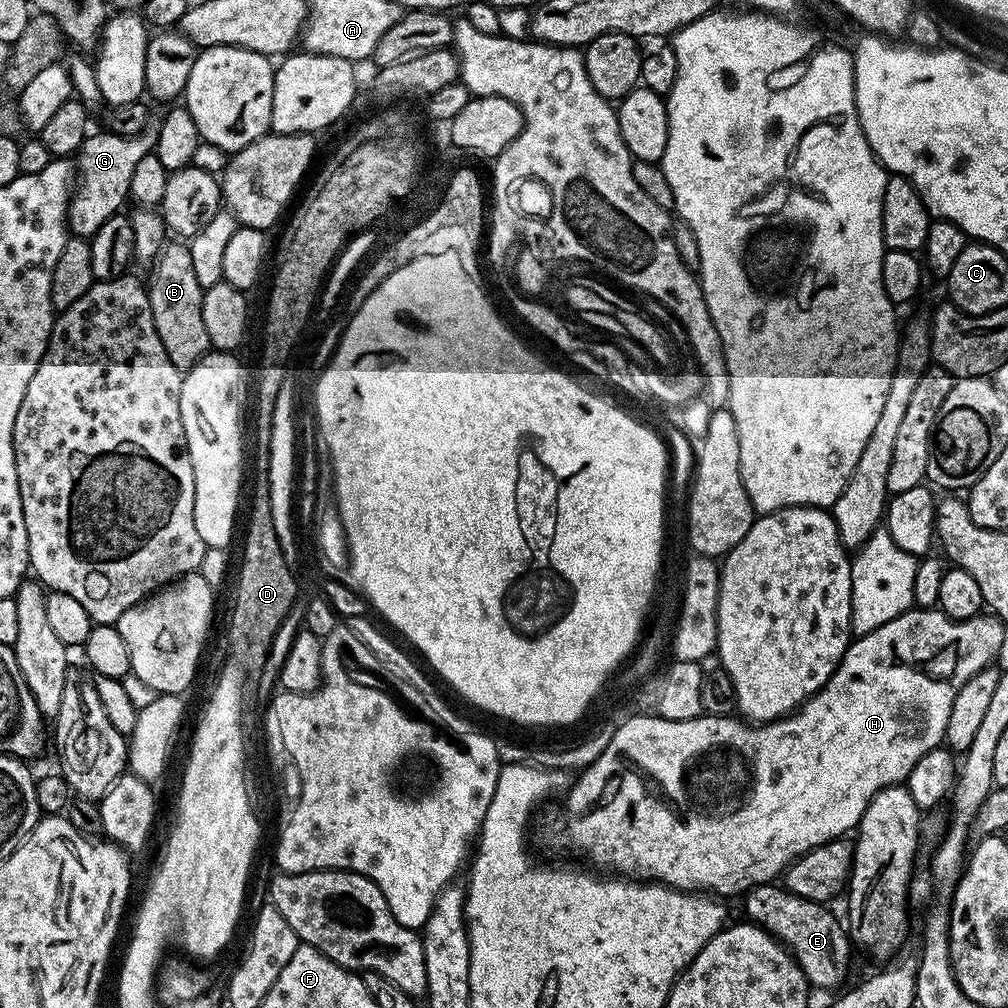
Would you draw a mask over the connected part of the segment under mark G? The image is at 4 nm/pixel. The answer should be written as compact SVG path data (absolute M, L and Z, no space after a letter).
M107 130L89 135L80 147L74 164L78 169L80 185L75 185L68 202L67 225L71 235L76 238L90 238L100 229L106 218L117 215L129 199L130 177L134 174L134 166L138 166L141 158L153 155L156 147L156 133L145 130L137 136L119 136Z

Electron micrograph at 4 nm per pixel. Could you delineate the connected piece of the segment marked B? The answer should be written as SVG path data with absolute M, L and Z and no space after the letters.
M167 243L153 261L154 268L150 282L148 281L148 289L155 330L162 340L162 346L165 347L170 362L181 372L185 372L209 351L211 344L202 320L203 288L195 277L187 245L176 243L178 244Z

